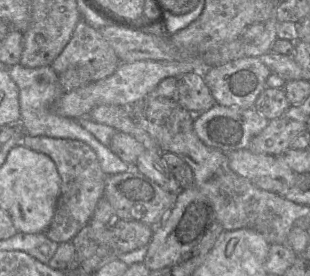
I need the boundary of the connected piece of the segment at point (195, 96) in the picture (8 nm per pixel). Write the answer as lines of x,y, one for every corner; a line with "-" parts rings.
189,72
177,79
177,101
191,113
203,113
217,104
202,72

